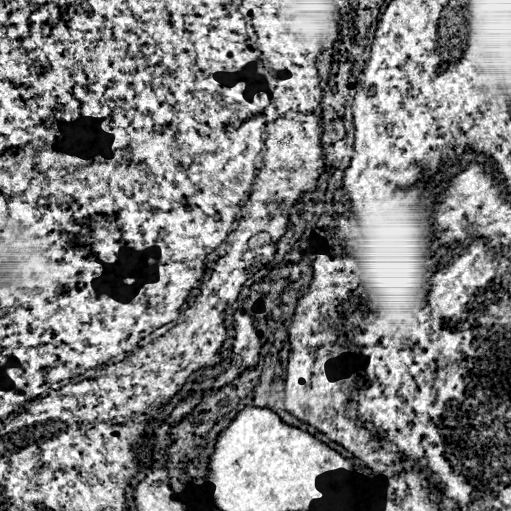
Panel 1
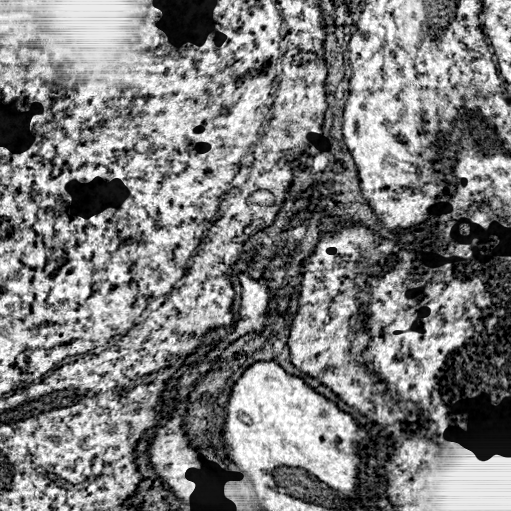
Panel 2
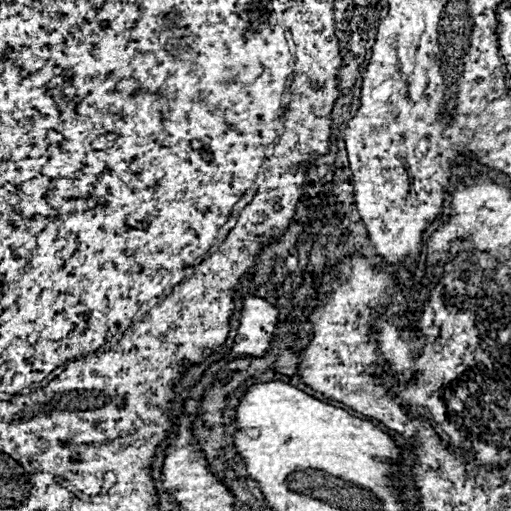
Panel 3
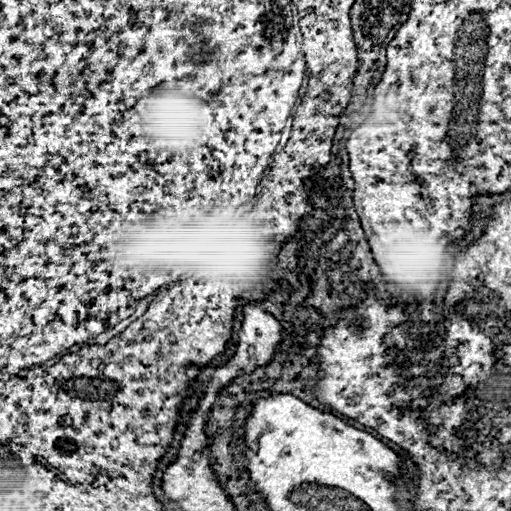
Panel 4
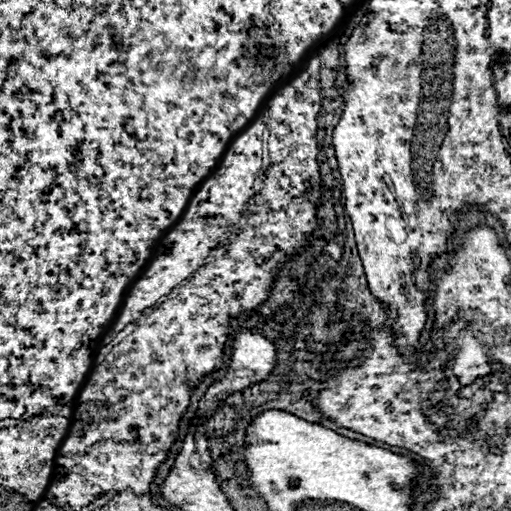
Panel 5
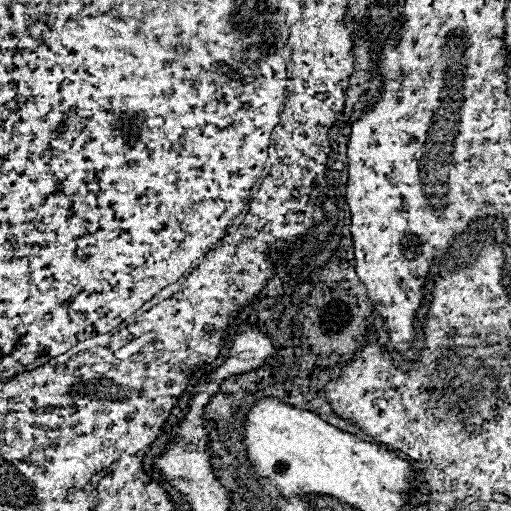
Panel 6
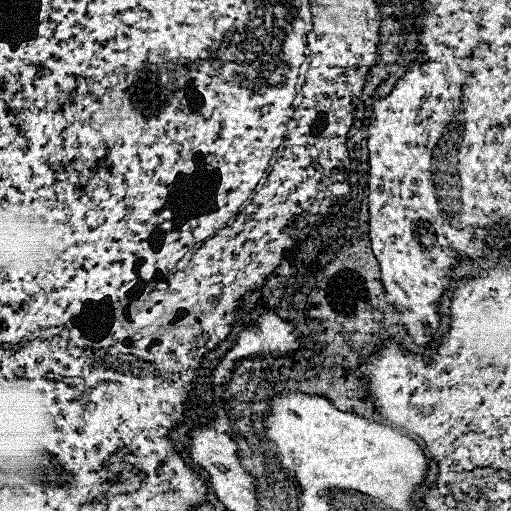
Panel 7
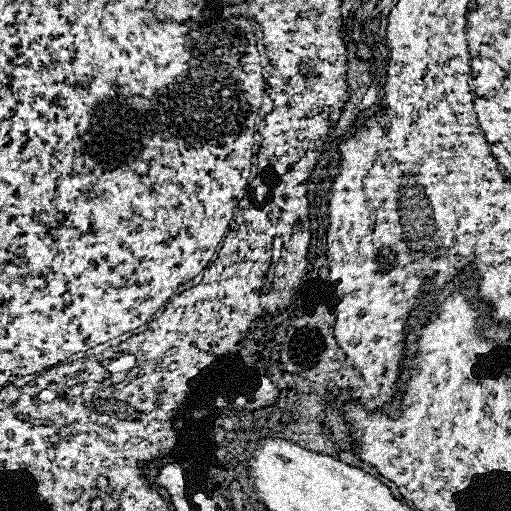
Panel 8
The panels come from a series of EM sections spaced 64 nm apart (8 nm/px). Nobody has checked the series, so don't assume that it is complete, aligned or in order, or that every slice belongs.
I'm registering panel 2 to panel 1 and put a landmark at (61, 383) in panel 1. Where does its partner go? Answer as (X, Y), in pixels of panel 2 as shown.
(62, 360)

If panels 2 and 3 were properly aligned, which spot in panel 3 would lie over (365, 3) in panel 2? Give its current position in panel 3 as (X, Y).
(375, 32)

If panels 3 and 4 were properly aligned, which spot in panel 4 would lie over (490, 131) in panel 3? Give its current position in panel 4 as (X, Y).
(507, 141)

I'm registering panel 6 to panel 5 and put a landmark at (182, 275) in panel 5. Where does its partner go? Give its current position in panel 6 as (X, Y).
(186, 262)

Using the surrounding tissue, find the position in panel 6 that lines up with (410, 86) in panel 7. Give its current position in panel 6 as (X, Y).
(393, 112)

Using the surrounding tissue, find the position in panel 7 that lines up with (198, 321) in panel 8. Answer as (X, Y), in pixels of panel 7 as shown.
(228, 267)

